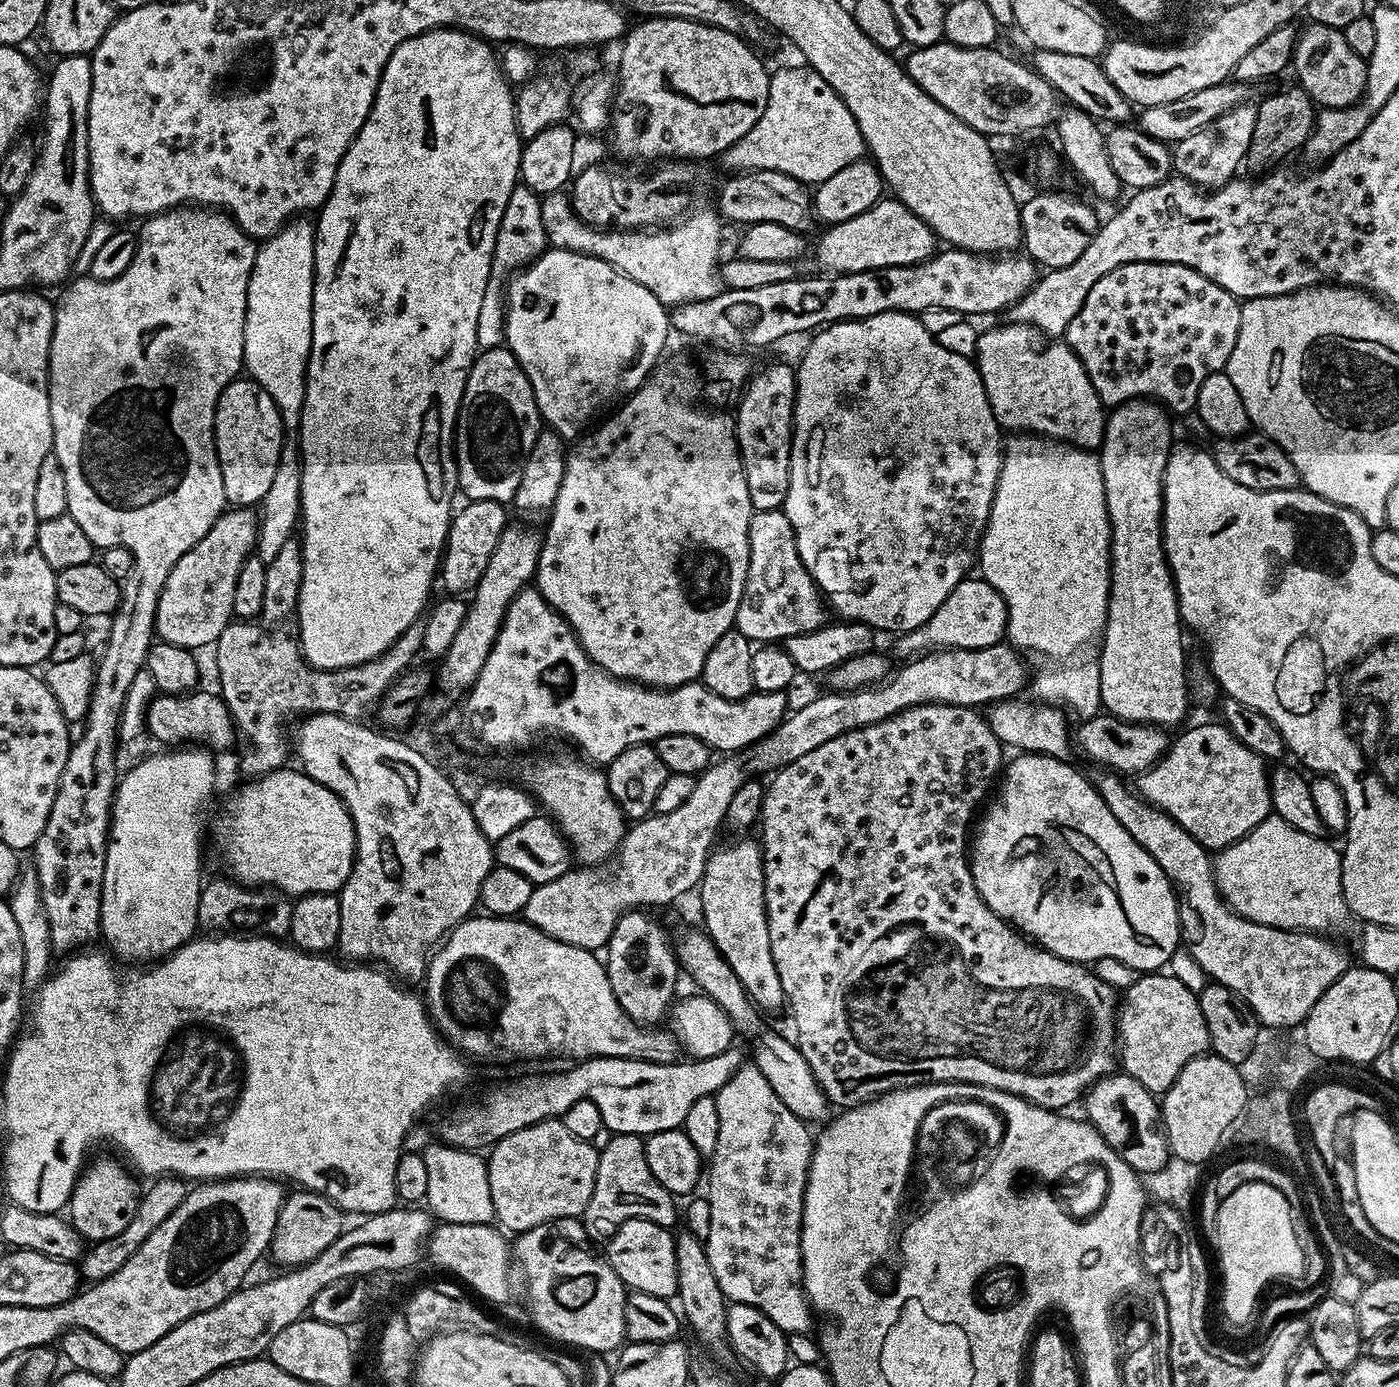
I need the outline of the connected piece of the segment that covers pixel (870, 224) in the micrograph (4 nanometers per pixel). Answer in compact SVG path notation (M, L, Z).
M882 198L873 208L858 214L858 218L825 227L823 231L820 241L814 244L814 252L816 248L816 260L828 274L910 266L929 260L938 248L938 237L932 227L895 198Z

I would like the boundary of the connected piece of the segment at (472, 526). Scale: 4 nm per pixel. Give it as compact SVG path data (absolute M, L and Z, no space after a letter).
M474 500L465 505L461 512L459 509L453 515L448 525L448 543L444 546L442 563L438 569L439 579L444 579L444 588L448 591L445 593L448 594L468 594L475 589L490 562L490 554L494 554L494 546L498 546L498 538L509 523L504 513L505 505L501 501Z

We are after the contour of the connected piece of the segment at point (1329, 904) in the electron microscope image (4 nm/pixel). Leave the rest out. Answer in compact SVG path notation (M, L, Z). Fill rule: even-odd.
M1269 814L1253 832L1229 848L1219 849L1214 860L1216 885L1228 905L1247 920L1271 928L1328 934L1350 916L1342 895L1341 855L1337 845L1302 834L1290 822Z

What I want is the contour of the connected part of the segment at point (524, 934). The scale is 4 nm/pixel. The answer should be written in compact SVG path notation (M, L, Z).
M473 914L468 919L456 925L442 943L433 951L428 962L428 996L426 995L426 1007L432 1023L442 1033L445 1040L453 1048L469 1057L477 1056L480 1060L512 1060L515 1056L548 1056L551 1052L565 1052L572 1058L591 1058L594 1056L609 1056L610 1058L630 1058L631 1060L645 1060L655 1064L674 1064L681 1059L682 1049L679 1040L668 1030L663 1032L660 1026L645 1026L638 1024L636 1020L618 1006L618 998L614 998L614 992L610 990L608 970L603 959L600 960L595 951L578 946L570 946L566 942L558 942L558 938L550 938L542 930L528 923L523 918L509 918L507 916L494 916L491 914Z

